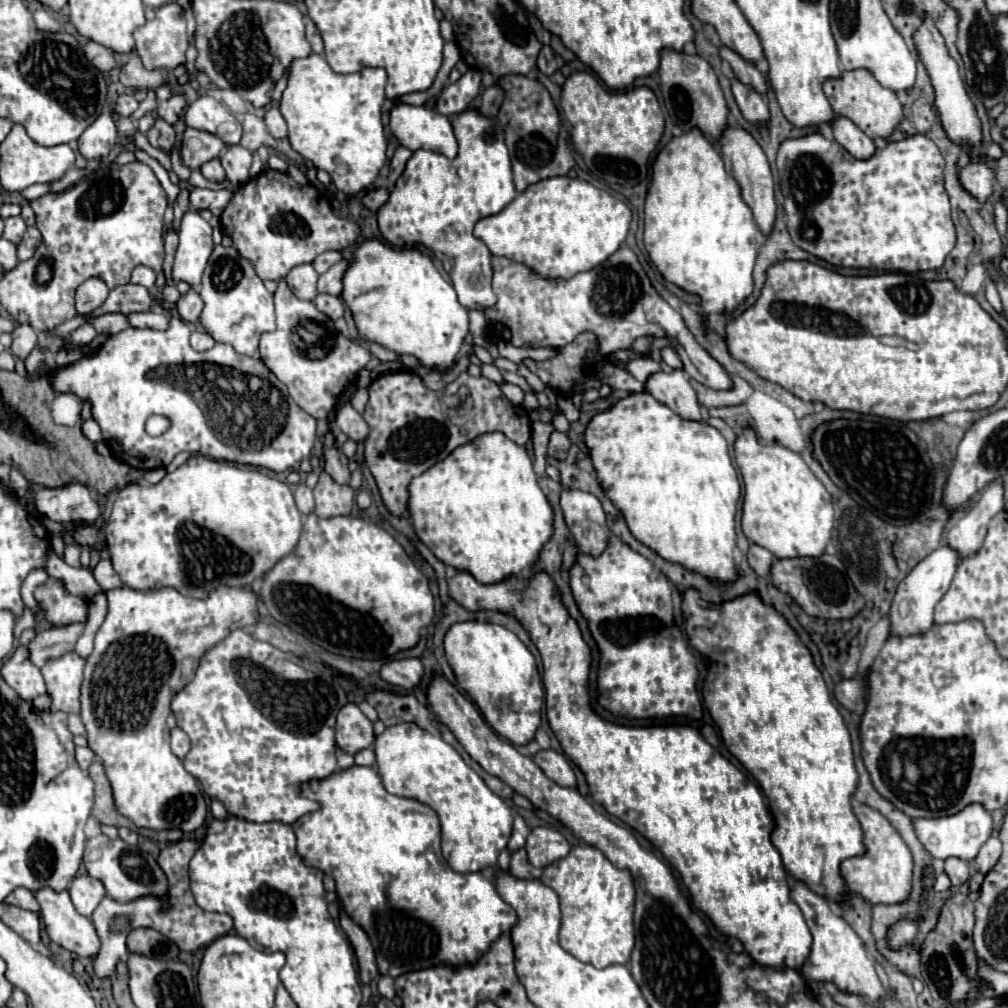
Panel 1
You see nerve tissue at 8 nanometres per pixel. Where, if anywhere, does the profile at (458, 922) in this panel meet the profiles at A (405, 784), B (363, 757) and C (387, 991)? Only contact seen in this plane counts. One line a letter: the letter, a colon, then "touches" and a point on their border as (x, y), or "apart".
A: touches (438, 821)
B: touches (364, 766)
C: touches (389, 975)

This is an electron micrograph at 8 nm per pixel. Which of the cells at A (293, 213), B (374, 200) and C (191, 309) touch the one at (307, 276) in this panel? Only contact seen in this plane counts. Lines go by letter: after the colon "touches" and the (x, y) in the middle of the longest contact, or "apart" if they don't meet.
A: touches (296, 266)
B: apart
C: apart

